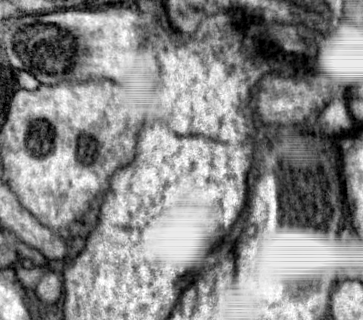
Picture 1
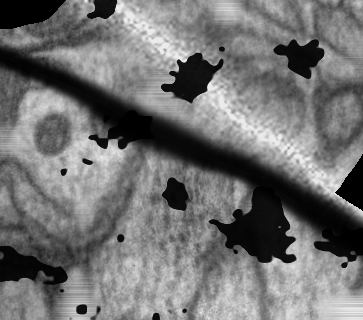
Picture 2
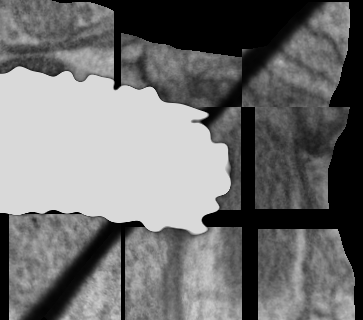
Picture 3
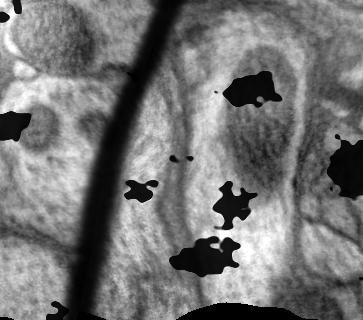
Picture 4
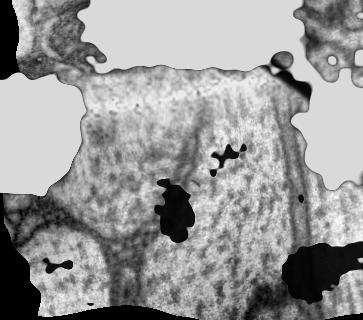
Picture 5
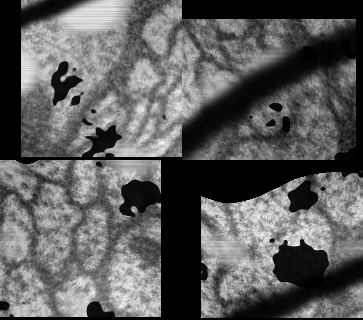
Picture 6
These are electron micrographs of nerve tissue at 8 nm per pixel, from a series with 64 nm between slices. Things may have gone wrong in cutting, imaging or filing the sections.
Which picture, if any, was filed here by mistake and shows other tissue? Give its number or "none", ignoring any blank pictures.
6

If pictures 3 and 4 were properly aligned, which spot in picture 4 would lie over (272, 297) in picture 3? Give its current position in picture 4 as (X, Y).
(270, 215)

